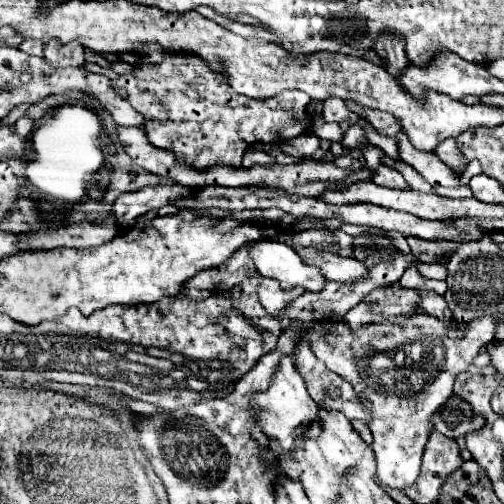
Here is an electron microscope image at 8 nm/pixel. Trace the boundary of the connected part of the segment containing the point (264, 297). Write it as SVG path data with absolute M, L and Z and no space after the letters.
M260 278L260 284L258 284L258 298L260 298L260 304L278 320L278 314L282 314L282 310L286 308L286 303L299 297L295 290L285 292L278 286L278 282L270 280L270 278Z

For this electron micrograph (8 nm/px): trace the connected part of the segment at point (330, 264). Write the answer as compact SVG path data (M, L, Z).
M298 246L294 250L296 254L300 254L302 262L308 262L308 266L316 266L320 274L324 274L326 280L354 284L366 276L366 266L354 258L344 258L340 254L320 250L320 248L300 248Z

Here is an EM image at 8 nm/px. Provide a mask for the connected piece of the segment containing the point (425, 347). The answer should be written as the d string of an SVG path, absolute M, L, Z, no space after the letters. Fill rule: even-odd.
M426 314L360 328L350 328L342 316L332 316L328 330L324 324L316 324L308 330L314 356L350 382L360 402L370 410L372 420L368 428L374 436L372 450L378 462L376 474L380 482L390 488L406 490L406 486L414 484L422 464L422 450L426 446L426 430L430 430L432 414L452 396L454 378L472 364L472 358L486 342L494 340L494 318L484 316L464 326L464 338L446 338L446 322L426 318ZM372 334L382 334L378 348L372 346Z

